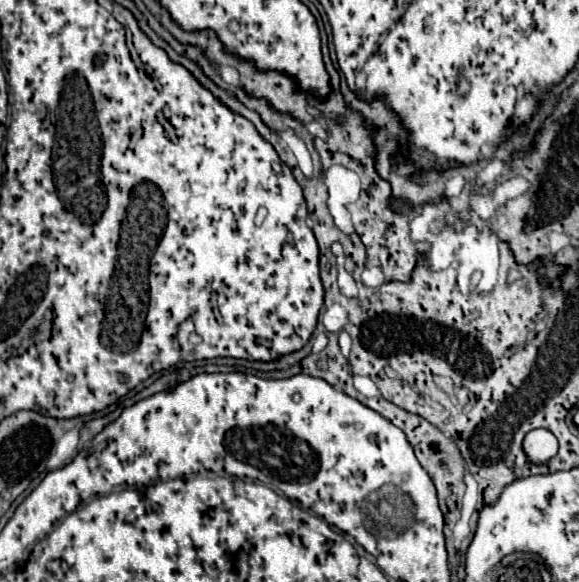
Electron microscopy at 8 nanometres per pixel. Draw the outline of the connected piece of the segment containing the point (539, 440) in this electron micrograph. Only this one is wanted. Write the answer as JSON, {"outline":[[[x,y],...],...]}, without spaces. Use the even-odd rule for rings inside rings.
{"outline":[[[535,428],[525,434],[523,450],[525,450],[525,456],[531,464],[545,464],[557,456],[559,442],[549,430]]]}

